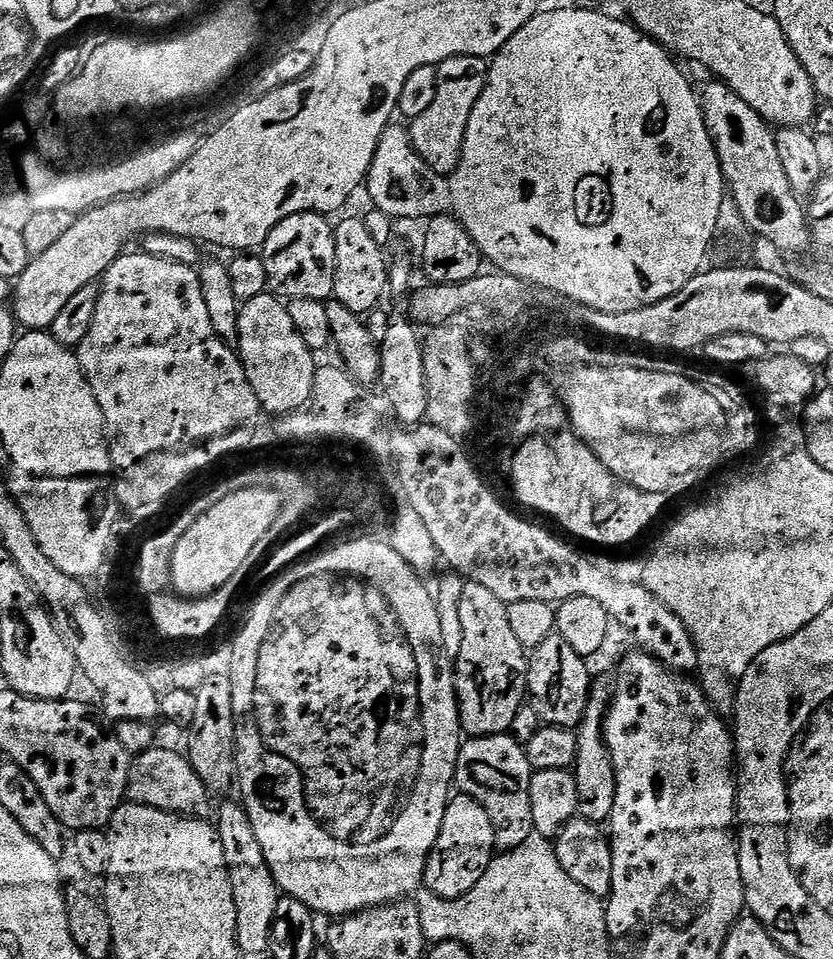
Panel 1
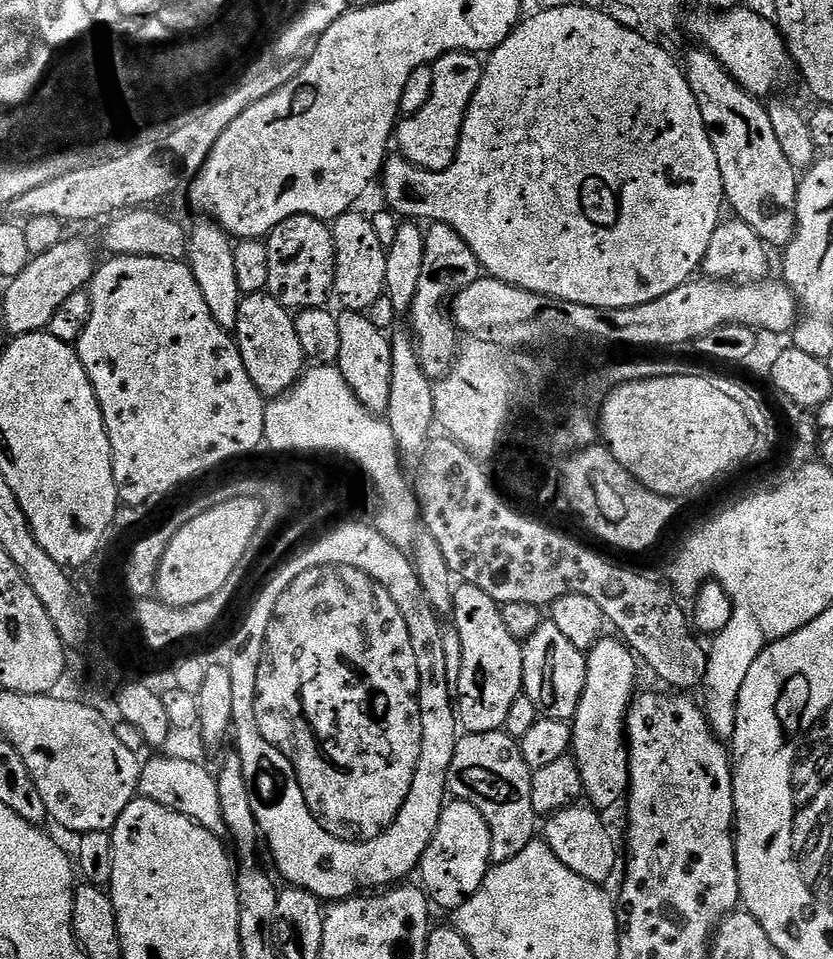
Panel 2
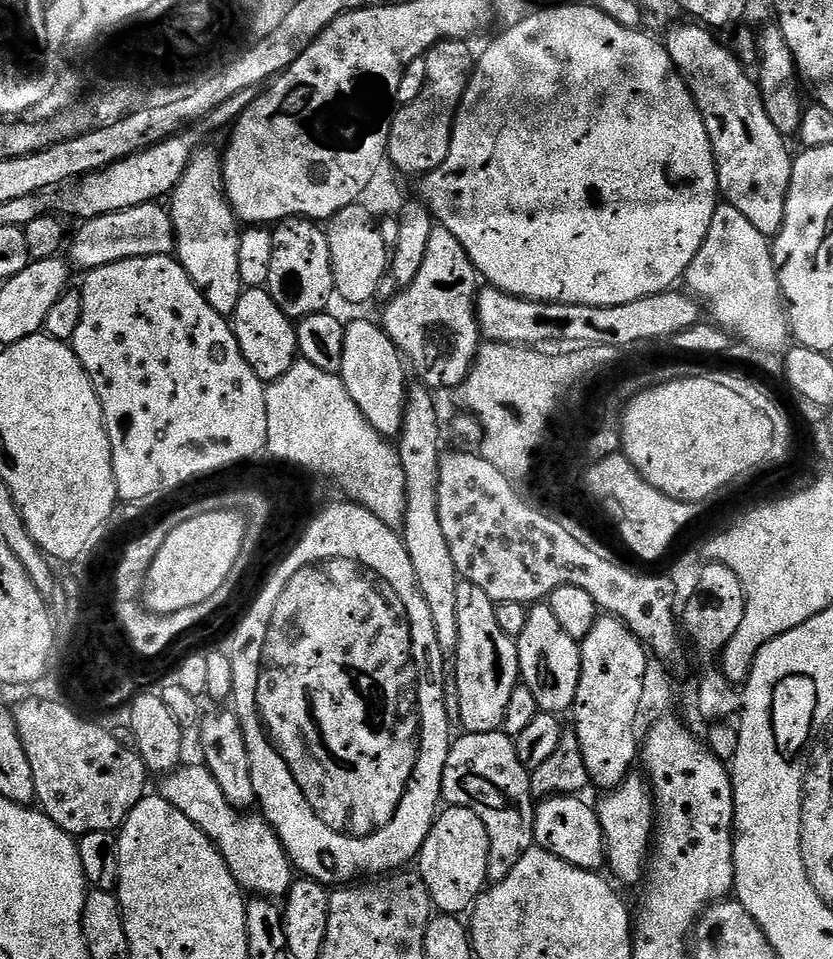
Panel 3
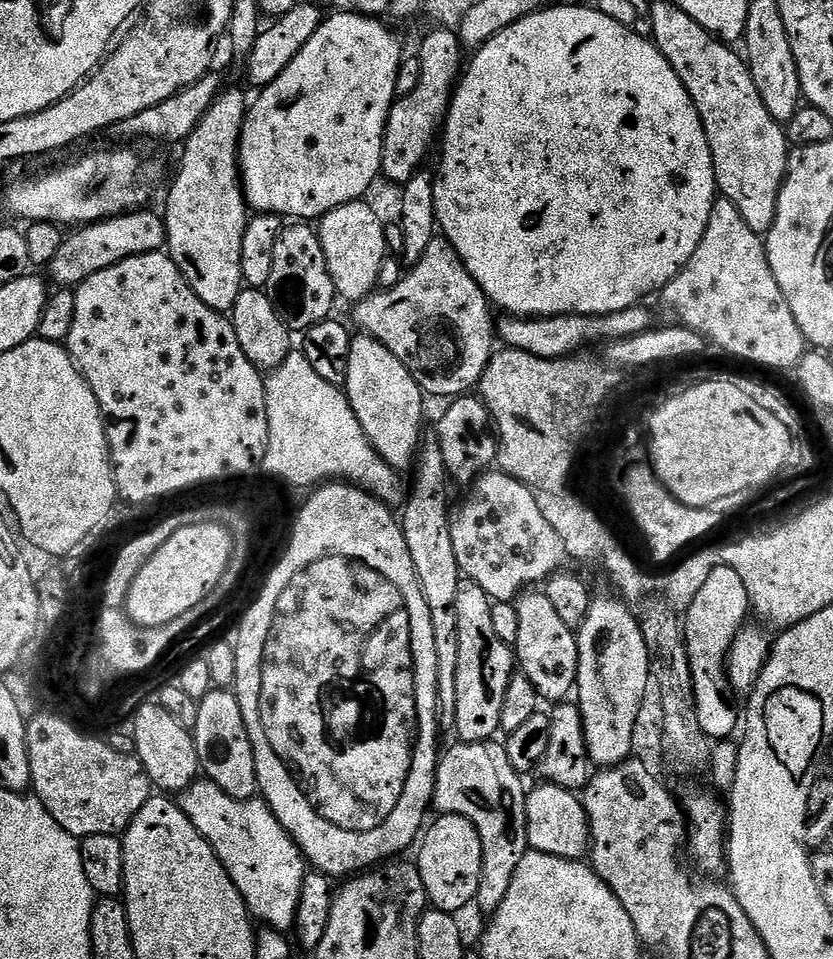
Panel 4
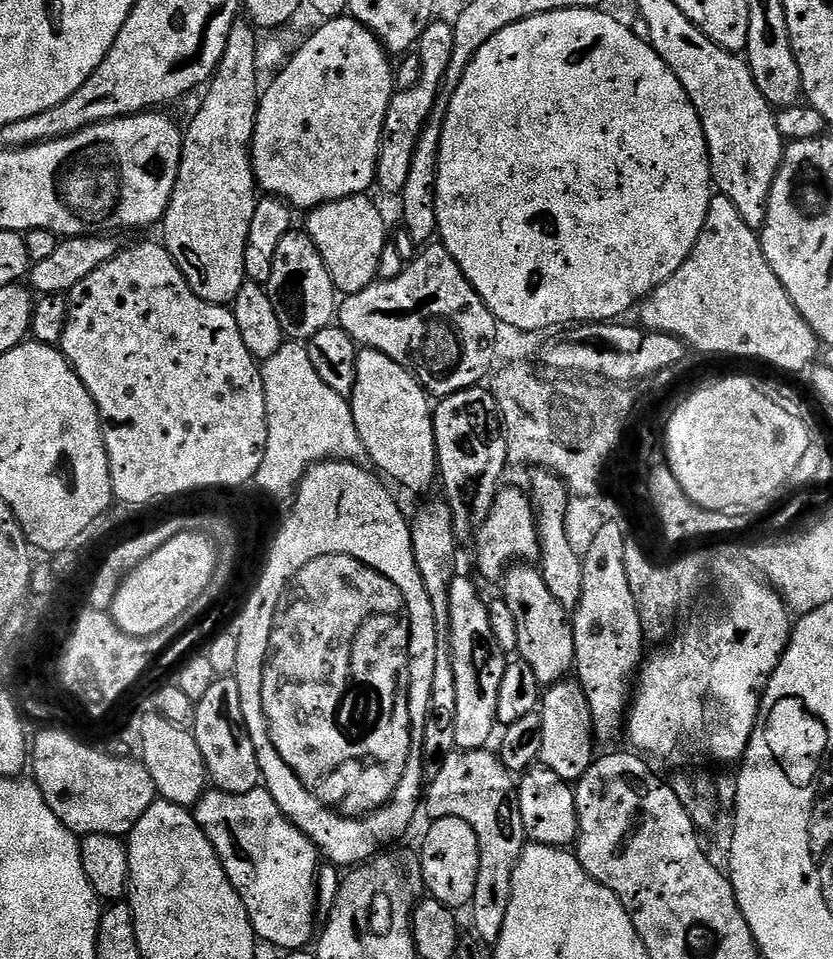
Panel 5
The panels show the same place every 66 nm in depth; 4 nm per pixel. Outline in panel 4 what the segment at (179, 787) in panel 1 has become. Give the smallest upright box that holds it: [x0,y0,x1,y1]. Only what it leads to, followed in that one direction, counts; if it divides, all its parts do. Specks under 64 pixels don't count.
[178,778,306,934]

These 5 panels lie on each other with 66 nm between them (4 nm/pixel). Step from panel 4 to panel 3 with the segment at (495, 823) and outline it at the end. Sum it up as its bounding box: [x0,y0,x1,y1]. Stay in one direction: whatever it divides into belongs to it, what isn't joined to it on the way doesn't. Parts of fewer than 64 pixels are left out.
[442,730,536,881]

